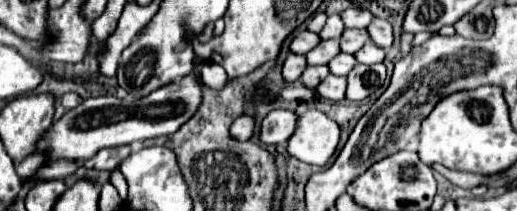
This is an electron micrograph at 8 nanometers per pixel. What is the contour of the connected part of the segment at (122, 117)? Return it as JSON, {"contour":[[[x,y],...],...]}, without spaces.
{"contour":[[[192,71],[188,77],[182,77],[180,81],[174,81],[170,85],[164,85],[162,89],[150,93],[144,99],[116,99],[112,95],[86,99],[78,107],[66,111],[62,119],[52,125],[42,137],[42,143],[38,143],[38,151],[50,151],[52,159],[74,159],[74,161],[86,161],[94,157],[104,147],[118,147],[118,145],[132,145],[132,143],[144,143],[148,139],[156,139],[160,135],[172,135],[176,133],[202,105],[202,85]]]}

